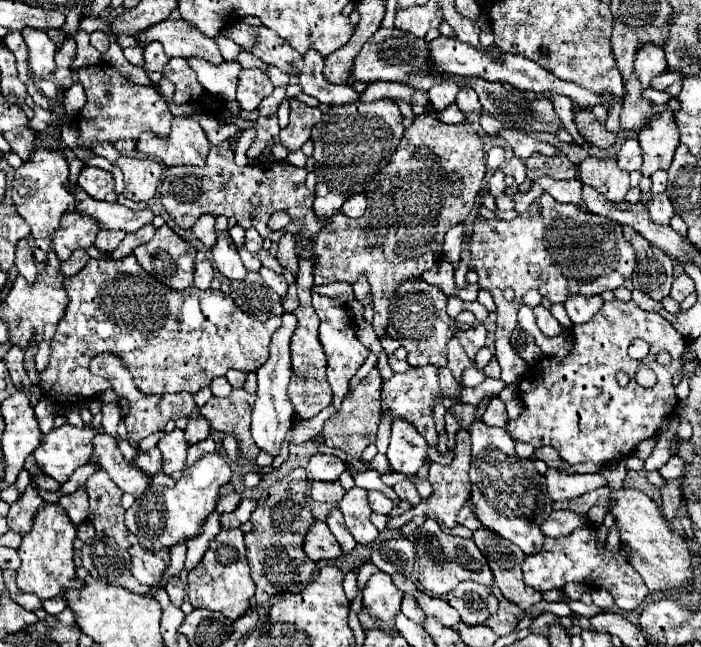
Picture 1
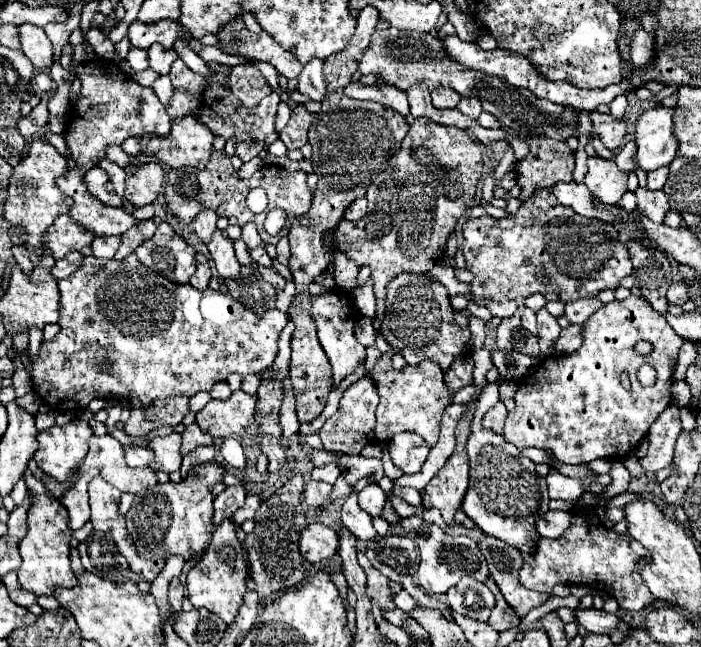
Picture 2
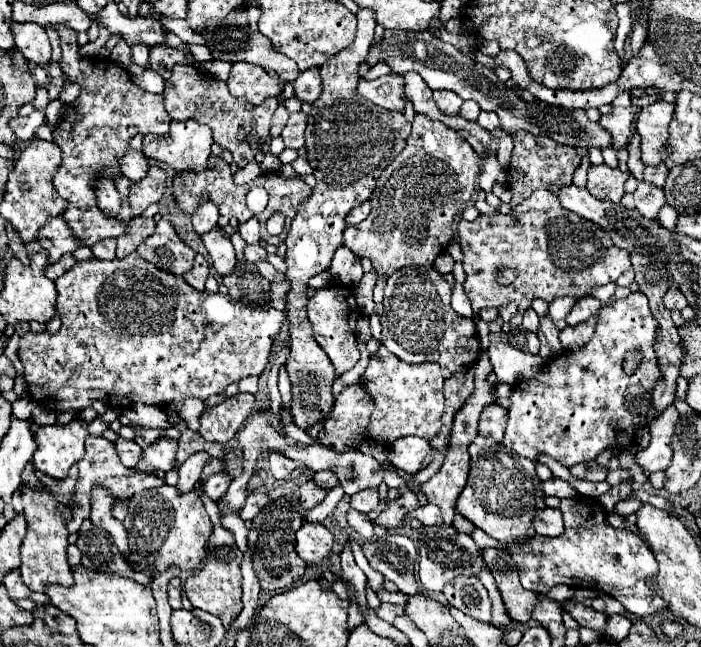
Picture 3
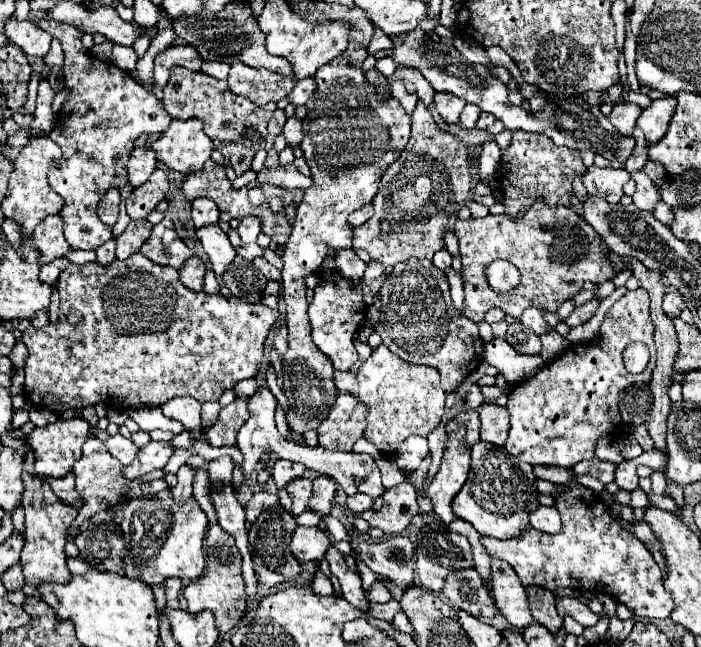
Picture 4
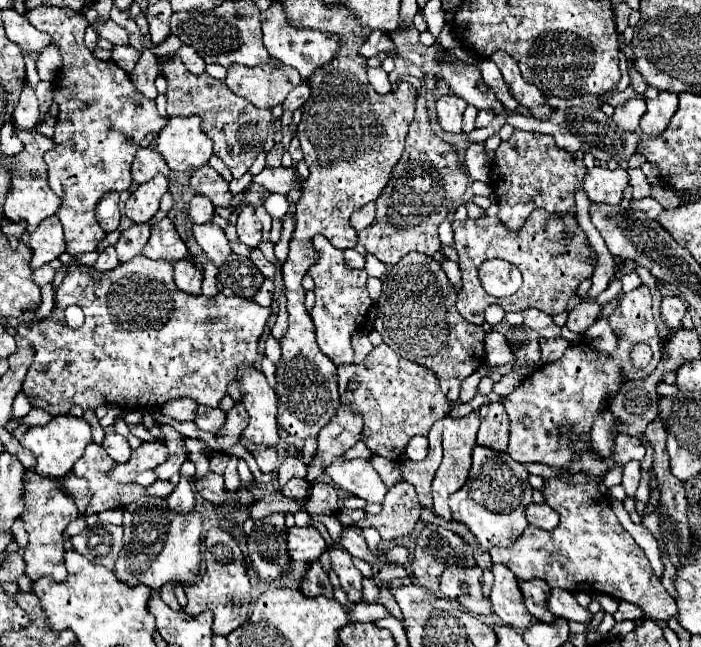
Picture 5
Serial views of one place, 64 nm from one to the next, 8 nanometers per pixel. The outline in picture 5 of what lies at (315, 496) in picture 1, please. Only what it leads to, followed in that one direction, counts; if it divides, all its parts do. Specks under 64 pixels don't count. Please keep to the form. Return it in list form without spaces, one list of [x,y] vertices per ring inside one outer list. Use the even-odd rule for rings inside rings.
[[[292,478],[284,488],[282,494],[288,498],[294,498],[296,502],[304,502],[308,498],[310,492],[310,484],[304,478]]]

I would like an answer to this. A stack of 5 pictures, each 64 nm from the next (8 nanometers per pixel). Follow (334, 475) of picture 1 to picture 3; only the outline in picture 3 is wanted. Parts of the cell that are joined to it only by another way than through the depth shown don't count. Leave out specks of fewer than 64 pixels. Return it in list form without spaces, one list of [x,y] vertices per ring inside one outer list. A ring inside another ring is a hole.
[[[330,470],[314,472],[314,480],[316,480],[316,484],[320,484],[320,486],[322,486],[322,488],[326,488],[326,490],[330,490],[330,488],[334,488],[334,486],[338,484],[336,474],[334,474],[334,472],[330,472]]]

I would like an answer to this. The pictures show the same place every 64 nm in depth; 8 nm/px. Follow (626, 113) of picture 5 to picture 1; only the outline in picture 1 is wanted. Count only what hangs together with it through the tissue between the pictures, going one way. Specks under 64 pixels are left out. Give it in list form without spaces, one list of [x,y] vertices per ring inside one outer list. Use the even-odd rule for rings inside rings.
[[[574,108],[572,114],[574,114],[574,124],[578,128],[578,134],[584,138],[586,144],[596,146],[600,150],[606,150],[616,142],[616,136],[610,134],[604,128],[604,124],[598,124],[594,120],[594,114],[590,114],[586,110],[580,110],[580,108]]]

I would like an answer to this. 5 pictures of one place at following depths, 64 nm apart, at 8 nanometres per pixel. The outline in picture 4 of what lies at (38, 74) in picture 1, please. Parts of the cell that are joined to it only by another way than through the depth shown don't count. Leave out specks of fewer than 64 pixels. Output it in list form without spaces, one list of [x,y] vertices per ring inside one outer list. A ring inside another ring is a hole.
[[[12,18],[8,22],[8,28],[4,28],[4,30],[6,30],[8,40],[12,44],[20,46],[24,50],[24,54],[28,54],[28,56],[44,58],[48,54],[48,50],[50,50],[52,36],[46,30],[42,30],[40,26],[28,22],[28,20],[20,22],[20,20]]]

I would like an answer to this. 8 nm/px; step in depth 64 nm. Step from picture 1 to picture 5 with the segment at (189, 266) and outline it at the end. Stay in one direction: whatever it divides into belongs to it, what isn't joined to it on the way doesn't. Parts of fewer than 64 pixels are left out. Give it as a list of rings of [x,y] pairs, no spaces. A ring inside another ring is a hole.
[[[170,218],[160,220],[158,224],[152,226],[152,234],[148,244],[144,246],[142,254],[146,258],[152,260],[164,260],[164,262],[178,262],[190,256],[190,250],[186,248],[186,244],[182,242],[182,238],[178,236],[174,224],[170,222]]]

